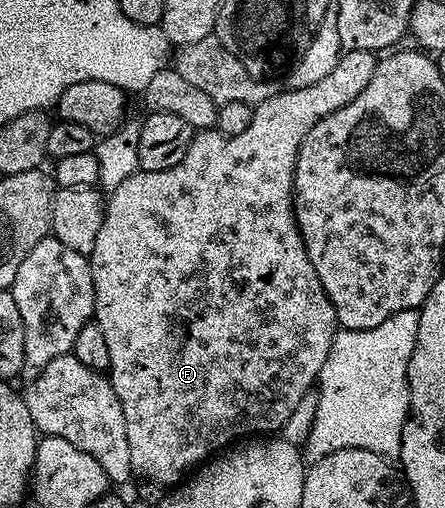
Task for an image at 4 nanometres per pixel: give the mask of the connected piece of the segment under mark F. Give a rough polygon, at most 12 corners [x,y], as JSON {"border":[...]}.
{"border":[[347,54],[108,193],[134,477],[280,433],[339,325],[293,213]]}

